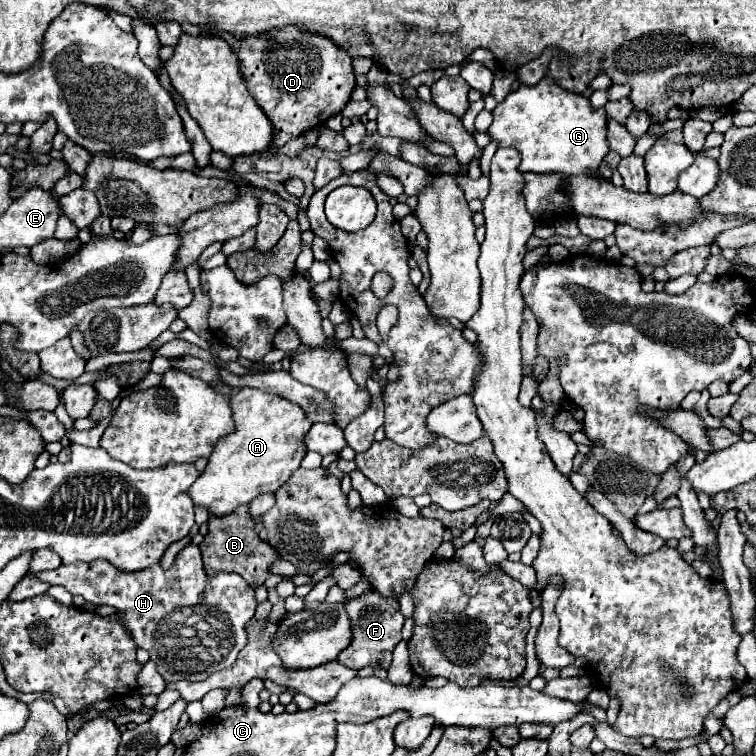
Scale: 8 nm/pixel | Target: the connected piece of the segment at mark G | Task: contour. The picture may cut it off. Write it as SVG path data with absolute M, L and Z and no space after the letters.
M548 77L540 79L536 85L526 87L520 85L520 89L512 91L502 103L496 105L496 109L492 111L494 121L488 127L488 137L498 141L498 147L514 147L522 161L518 165L518 169L522 173L530 171L530 173L564 173L564 175L580 175L580 173L596 173L602 159L606 157L608 143L604 139L604 123L606 123L606 113L604 109L590 109L590 101L582 95L574 95L568 93L560 87L556 87L556 83Z

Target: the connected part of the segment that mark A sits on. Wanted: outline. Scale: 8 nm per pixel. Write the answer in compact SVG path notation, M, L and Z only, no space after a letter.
M242 387L232 395L230 407L236 423L234 433L218 439L204 473L200 473L188 491L194 505L206 507L214 517L230 515L236 507L248 505L260 493L274 493L284 485L292 471L300 467L306 453L304 431L312 427L298 405L254 387Z

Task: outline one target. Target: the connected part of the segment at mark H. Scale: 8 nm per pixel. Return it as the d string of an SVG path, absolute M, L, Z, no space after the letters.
M188 543L178 553L174 567L168 571L164 571L158 565L158 567L152 567L152 571L142 571L140 575L120 575L120 571L112 571L108 563L92 561L92 563L62 565L52 571L26 573L26 577L36 577L50 585L62 585L72 595L82 595L90 603L116 607L122 623L128 625L132 639L136 639L136 645L146 651L152 651L150 659L156 663L158 673L164 677L164 681L180 681L180 679L204 681L212 673L230 667L236 661L236 655L240 653L240 649L248 641L246 625L254 617L254 611L256 611L254 589L248 587L248 583L236 573L222 573L210 579L204 573L200 549L194 543Z

